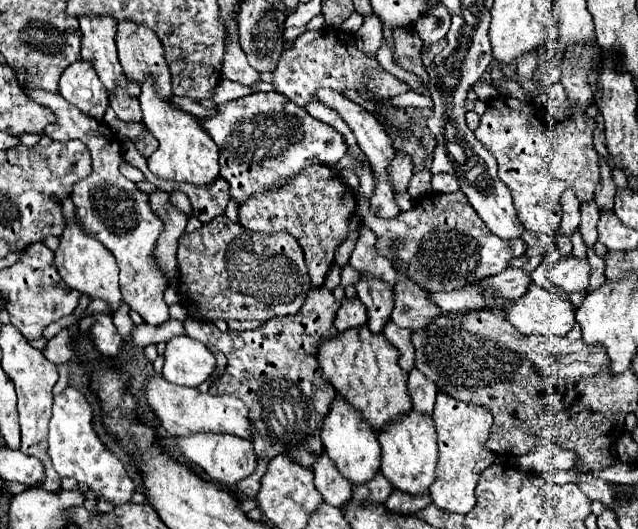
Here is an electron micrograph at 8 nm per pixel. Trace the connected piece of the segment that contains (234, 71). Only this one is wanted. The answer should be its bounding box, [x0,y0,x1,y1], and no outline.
[223,17,259,86]

